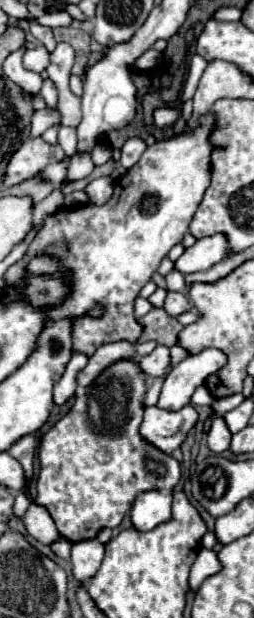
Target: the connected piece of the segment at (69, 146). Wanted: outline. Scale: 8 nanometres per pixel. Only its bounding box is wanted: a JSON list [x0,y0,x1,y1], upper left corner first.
[59,128,77,156]

